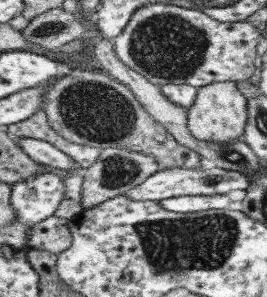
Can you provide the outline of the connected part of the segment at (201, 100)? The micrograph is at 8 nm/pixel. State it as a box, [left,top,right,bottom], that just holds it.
[186,81,247,144]

